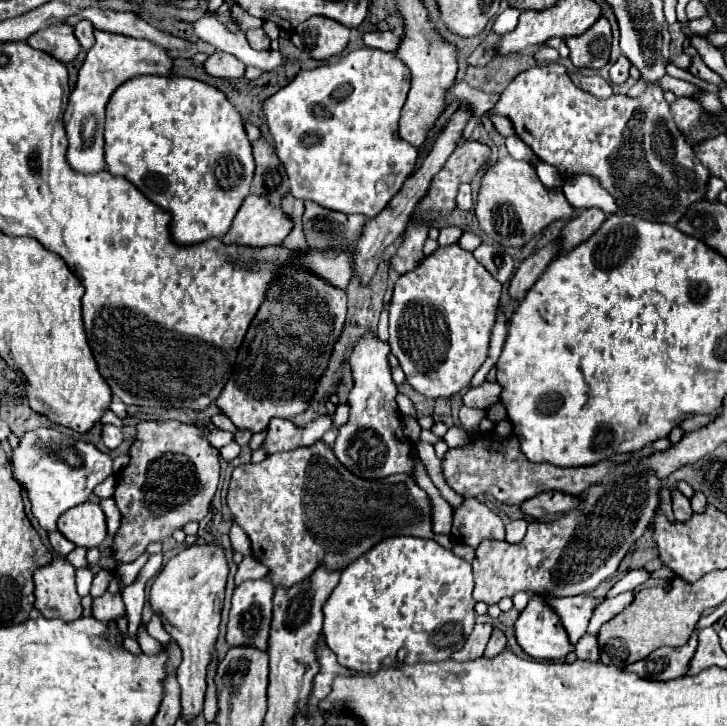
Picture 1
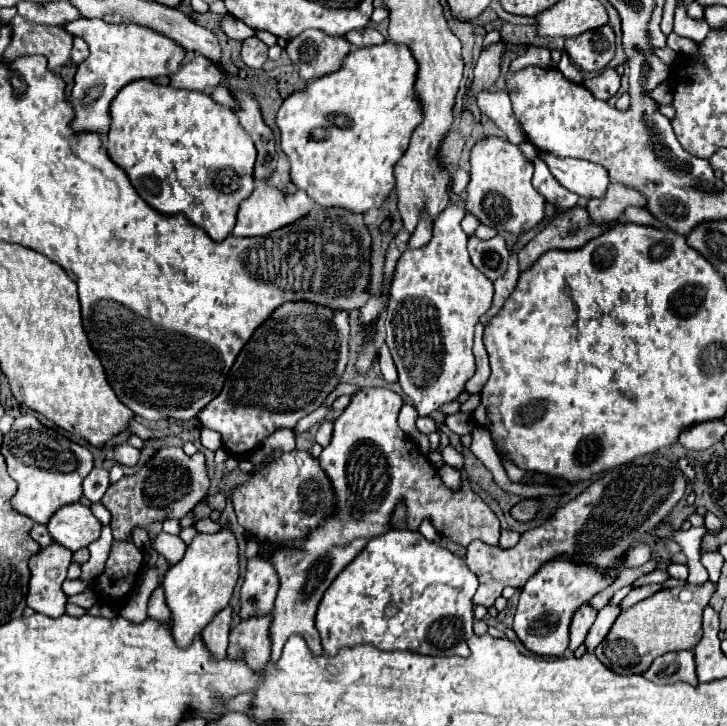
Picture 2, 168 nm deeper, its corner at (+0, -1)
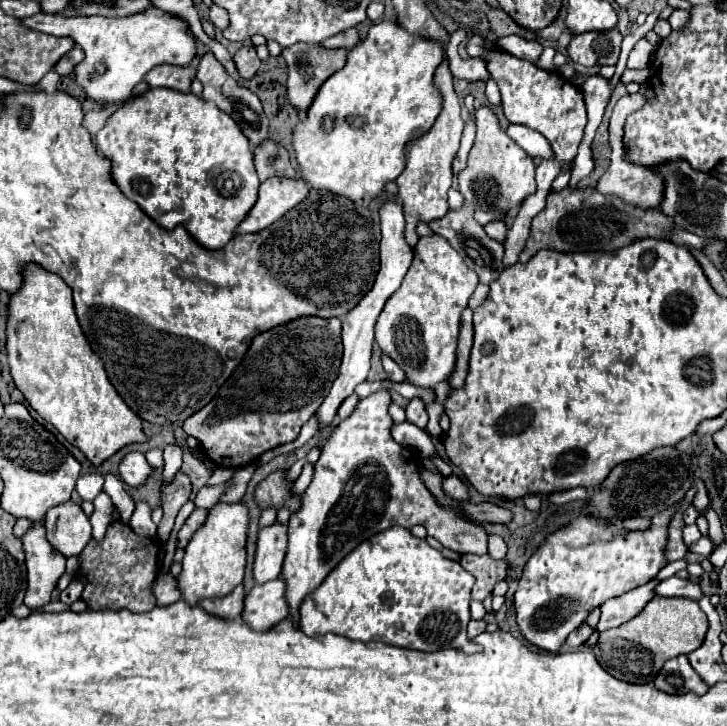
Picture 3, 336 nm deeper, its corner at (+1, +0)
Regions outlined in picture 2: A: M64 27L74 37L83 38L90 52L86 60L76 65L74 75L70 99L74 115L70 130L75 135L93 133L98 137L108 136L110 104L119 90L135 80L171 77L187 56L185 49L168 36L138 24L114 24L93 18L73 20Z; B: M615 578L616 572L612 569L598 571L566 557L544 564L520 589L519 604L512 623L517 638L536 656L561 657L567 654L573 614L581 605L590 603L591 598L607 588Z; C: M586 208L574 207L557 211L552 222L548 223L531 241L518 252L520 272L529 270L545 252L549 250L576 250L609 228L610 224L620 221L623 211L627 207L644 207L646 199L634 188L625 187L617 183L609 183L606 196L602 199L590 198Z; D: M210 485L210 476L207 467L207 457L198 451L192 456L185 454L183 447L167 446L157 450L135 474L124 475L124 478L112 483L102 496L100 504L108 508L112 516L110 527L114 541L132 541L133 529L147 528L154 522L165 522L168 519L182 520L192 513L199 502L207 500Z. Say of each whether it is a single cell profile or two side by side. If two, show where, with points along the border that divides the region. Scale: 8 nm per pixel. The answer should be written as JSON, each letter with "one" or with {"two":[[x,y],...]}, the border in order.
{"A":"one","B":"one","C":{"two":[[586,208],[585,211],[588,214],[588,218],[593,223],[609,224]]},"D":"one"}

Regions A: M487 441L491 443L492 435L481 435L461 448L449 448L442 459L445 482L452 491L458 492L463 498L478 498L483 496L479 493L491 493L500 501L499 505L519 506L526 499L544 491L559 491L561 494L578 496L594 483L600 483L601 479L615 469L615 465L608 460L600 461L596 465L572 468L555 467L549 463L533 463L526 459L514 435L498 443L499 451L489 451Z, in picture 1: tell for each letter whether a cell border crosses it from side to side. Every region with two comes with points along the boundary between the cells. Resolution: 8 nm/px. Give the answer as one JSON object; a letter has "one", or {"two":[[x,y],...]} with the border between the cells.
{"A":"one"}

